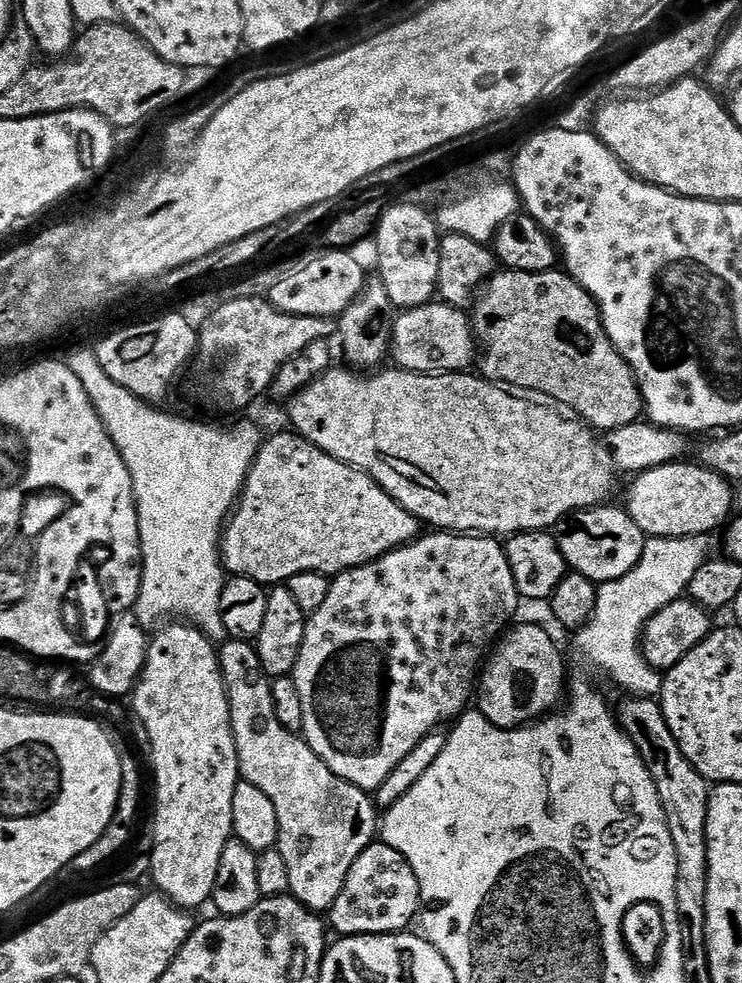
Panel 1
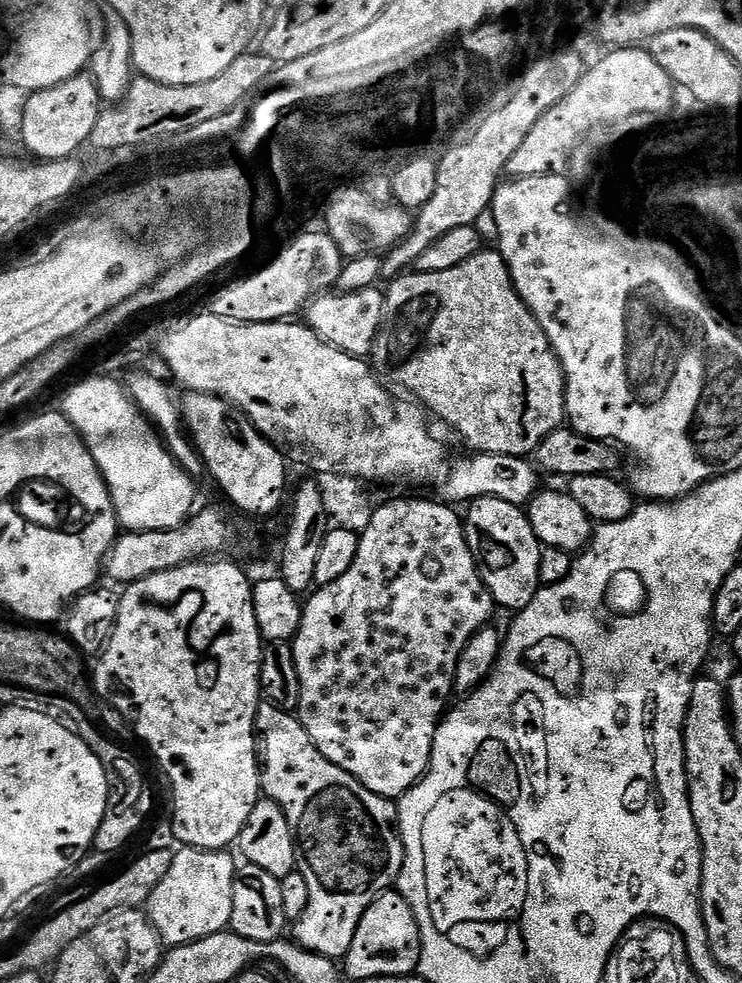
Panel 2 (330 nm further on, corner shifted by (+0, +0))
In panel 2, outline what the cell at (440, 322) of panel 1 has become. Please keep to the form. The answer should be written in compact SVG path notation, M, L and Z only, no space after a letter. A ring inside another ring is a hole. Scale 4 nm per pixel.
M379 287L363 288L357 292L321 294L308 305L306 323L315 330L327 344L334 345L351 356L367 357L372 344L380 334L380 324L384 321L385 293Z

